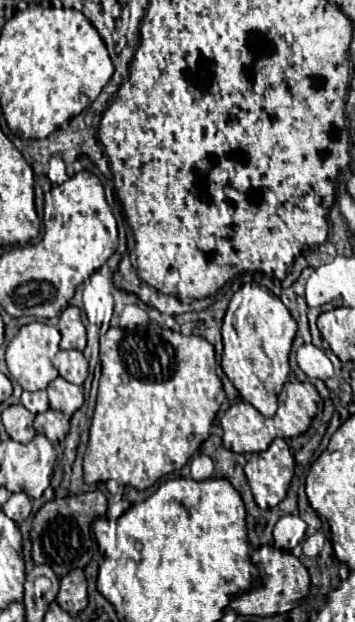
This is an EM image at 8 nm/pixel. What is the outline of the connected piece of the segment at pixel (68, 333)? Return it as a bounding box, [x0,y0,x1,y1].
[58,306,86,350]

